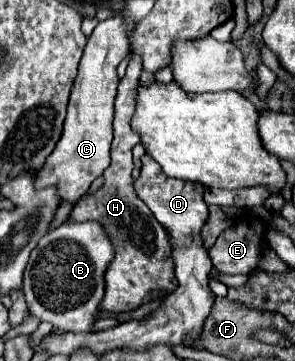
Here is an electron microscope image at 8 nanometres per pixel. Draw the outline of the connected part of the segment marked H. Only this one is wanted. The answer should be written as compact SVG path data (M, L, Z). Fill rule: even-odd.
M132 52L126 68L126 76L120 80L116 96L116 116L114 116L114 140L112 140L112 164L104 172L104 186L92 194L78 200L72 210L70 220L96 220L100 222L112 244L116 248L116 258L106 270L106 296L100 304L106 312L132 312L138 306L160 298L162 292L172 292L176 284L174 262L172 262L172 244L168 232L152 216L148 206L136 196L132 186L132 148L140 142L140 136L132 132L130 120L136 108L136 84L142 72L142 56Z

